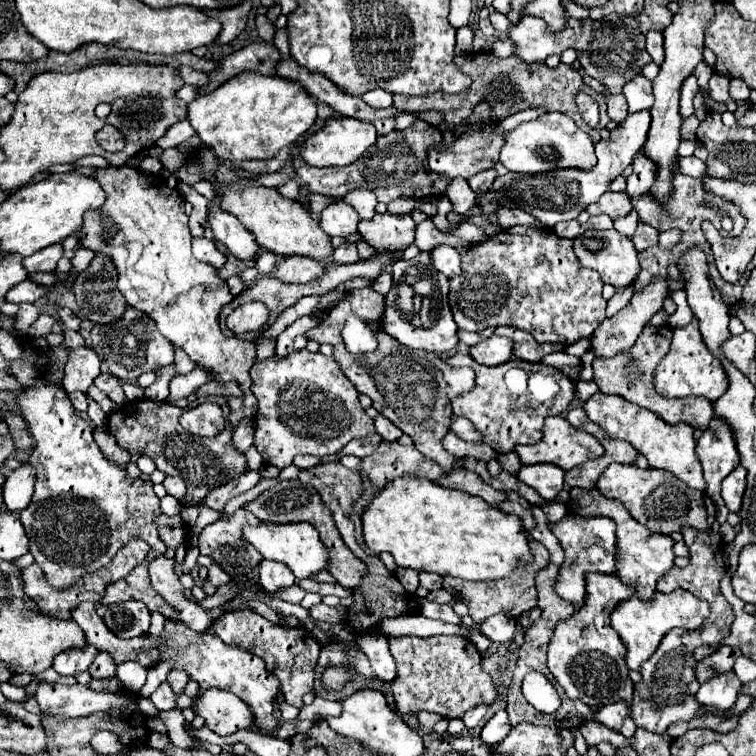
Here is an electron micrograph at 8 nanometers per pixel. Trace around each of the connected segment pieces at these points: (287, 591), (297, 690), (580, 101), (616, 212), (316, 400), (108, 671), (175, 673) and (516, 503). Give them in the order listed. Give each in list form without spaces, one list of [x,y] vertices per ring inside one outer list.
[[[293,584],[293,586],[289,588],[281,589],[275,594],[277,598],[281,598],[281,600],[292,604],[299,604],[305,595],[306,592],[298,584]]]
[[[245,608],[245,610],[229,610],[221,618],[217,618],[211,624],[211,634],[219,636],[229,646],[239,646],[259,656],[265,662],[267,670],[281,682],[281,692],[285,702],[297,708],[303,706],[303,696],[313,690],[313,682],[315,682],[313,668],[317,664],[321,650],[321,644],[311,636],[309,630],[305,630],[303,626],[287,628],[273,624],[263,616],[259,616],[257,612]]]
[[[577,92],[575,94],[575,104],[579,108],[579,114],[583,118],[583,122],[591,128],[595,128],[599,124],[599,112],[597,112],[597,102],[593,100],[593,96],[585,94],[585,92]]]
[[[607,190],[599,202],[587,206],[587,212],[591,216],[597,216],[597,214],[607,214],[609,218],[621,218],[621,216],[627,216],[631,212],[631,202],[627,200],[625,192],[613,192],[613,190]]]
[[[293,350],[285,358],[273,354],[267,360],[255,362],[251,366],[251,378],[253,378],[253,394],[259,400],[259,412],[255,416],[255,448],[263,456],[265,464],[285,468],[293,462],[297,454],[311,454],[311,456],[327,456],[339,452],[349,440],[371,436],[375,432],[373,418],[367,416],[367,412],[359,406],[359,392],[343,372],[339,370],[339,364],[335,364],[333,358],[327,358],[319,352],[309,350]]]
[[[99,652],[89,668],[89,674],[93,678],[109,678],[109,676],[115,676],[115,670],[117,670],[115,660],[111,660],[111,656],[107,656],[107,652]]]
[[[171,670],[169,676],[167,676],[167,682],[171,684],[173,692],[177,694],[177,692],[183,692],[185,684],[189,682],[189,676],[187,676],[187,672],[183,672],[183,670]]]
[[[505,492],[505,498],[507,498],[507,500],[501,502],[499,508],[501,508],[503,512],[507,512],[507,514],[519,516],[519,518],[523,520],[525,530],[533,528],[533,526],[535,526],[535,520],[533,520],[533,514],[531,514],[531,510],[529,510],[529,502],[527,502],[525,498],[521,498],[517,492]]]

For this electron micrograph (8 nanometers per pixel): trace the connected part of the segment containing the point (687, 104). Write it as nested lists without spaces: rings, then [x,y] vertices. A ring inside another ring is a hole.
[[[689,76],[683,86],[681,86],[681,116],[687,118],[693,114],[693,96],[697,94],[699,86],[697,86],[697,78],[695,76]]]

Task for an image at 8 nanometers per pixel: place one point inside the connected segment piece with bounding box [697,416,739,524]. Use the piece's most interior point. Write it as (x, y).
(716, 449)

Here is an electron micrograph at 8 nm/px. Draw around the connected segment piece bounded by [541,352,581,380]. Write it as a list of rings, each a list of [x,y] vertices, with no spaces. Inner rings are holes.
[[[555,352],[555,354],[549,354],[549,356],[545,356],[545,358],[541,360],[541,363],[545,365],[563,370],[571,380],[579,376],[577,372],[573,372],[573,368],[577,368],[579,362],[581,362],[581,360],[579,360],[577,356],[571,356],[571,354],[567,354],[567,352]]]

